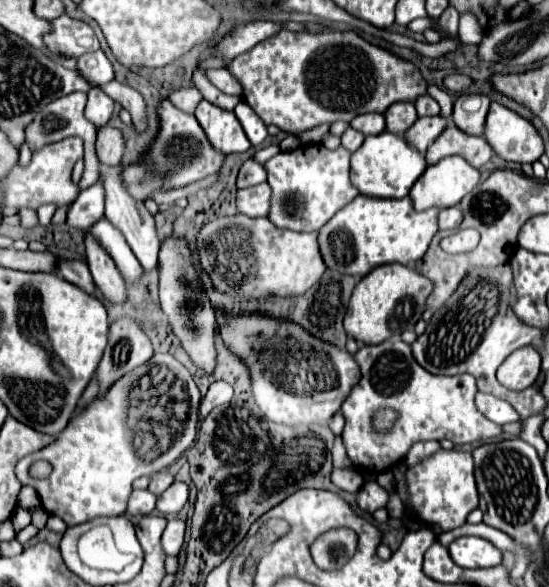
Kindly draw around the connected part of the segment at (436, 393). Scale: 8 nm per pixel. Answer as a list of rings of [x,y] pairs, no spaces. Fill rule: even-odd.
[[[391,338],[375,346],[361,346],[355,354],[355,362],[361,368],[361,380],[341,406],[345,416],[345,430],[341,438],[347,448],[347,456],[361,470],[381,472],[401,462],[407,450],[419,440],[447,438],[455,444],[471,444],[501,434],[501,428],[475,408],[477,386],[471,374],[435,376],[417,364],[411,354],[411,346],[399,338]],[[379,406],[391,406],[399,412],[397,422],[385,434],[379,434],[369,426],[369,412]]]

